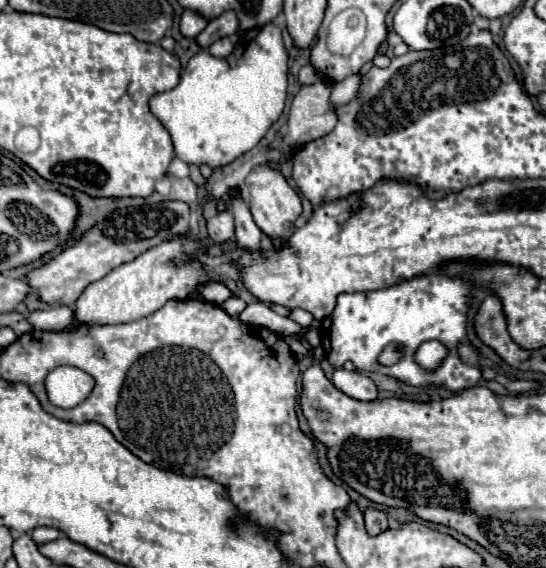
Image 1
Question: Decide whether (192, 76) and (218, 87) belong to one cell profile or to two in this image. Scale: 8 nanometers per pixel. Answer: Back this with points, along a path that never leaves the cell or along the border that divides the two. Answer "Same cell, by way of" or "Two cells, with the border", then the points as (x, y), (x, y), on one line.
Same cell, by way of (196, 72)

